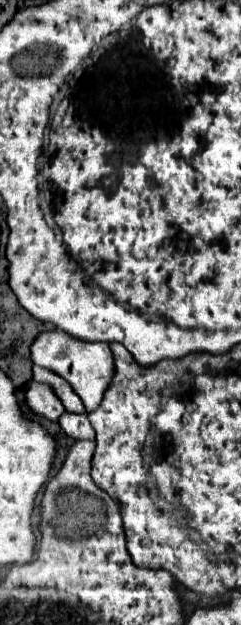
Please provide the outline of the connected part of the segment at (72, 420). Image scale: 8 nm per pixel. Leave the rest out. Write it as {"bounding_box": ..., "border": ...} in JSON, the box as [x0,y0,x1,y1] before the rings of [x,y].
{"bounding_box":[59,412,95,440],"border":[[[65,412],[59,418],[59,426],[73,440],[95,440],[95,430],[91,428],[89,418],[85,414],[69,414],[69,412]]]}

